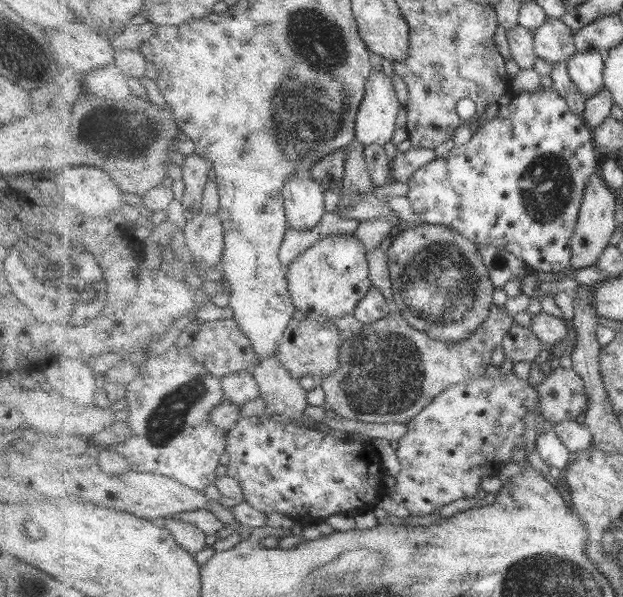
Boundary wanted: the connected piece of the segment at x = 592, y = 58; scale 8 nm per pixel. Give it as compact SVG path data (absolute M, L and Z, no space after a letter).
M599 50L577 51L568 61L569 74L589 97L605 88L604 70L607 55Z

